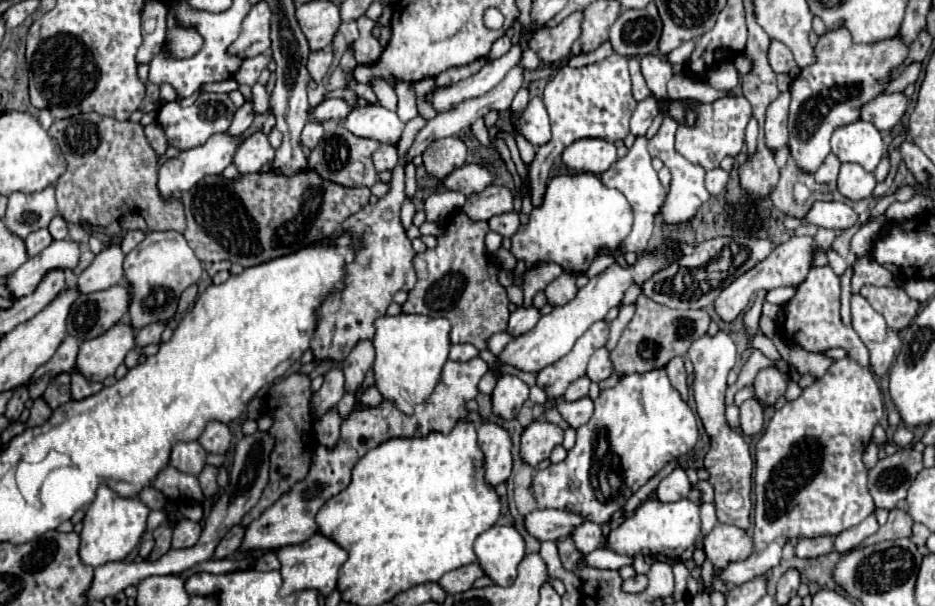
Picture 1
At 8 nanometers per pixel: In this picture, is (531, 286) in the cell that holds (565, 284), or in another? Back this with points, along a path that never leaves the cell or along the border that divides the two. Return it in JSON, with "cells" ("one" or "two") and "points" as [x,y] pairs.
{"cells":"two","points":[[543,291],[547,287],[547,284],[549,284],[549,282],[555,281],[555,278],[558,278],[564,271]]}

